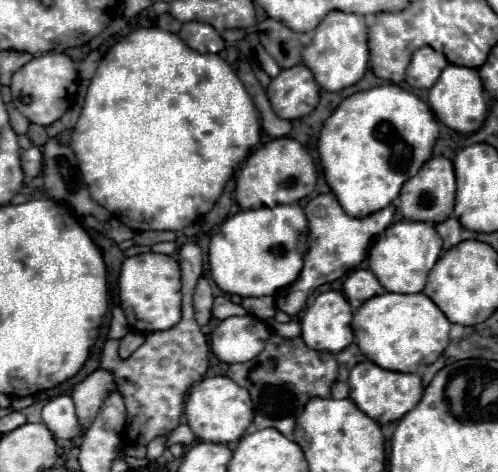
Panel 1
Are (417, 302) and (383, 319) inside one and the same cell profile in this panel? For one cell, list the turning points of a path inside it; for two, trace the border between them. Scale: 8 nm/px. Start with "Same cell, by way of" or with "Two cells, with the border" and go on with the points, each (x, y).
Same cell, by way of (404, 304)

